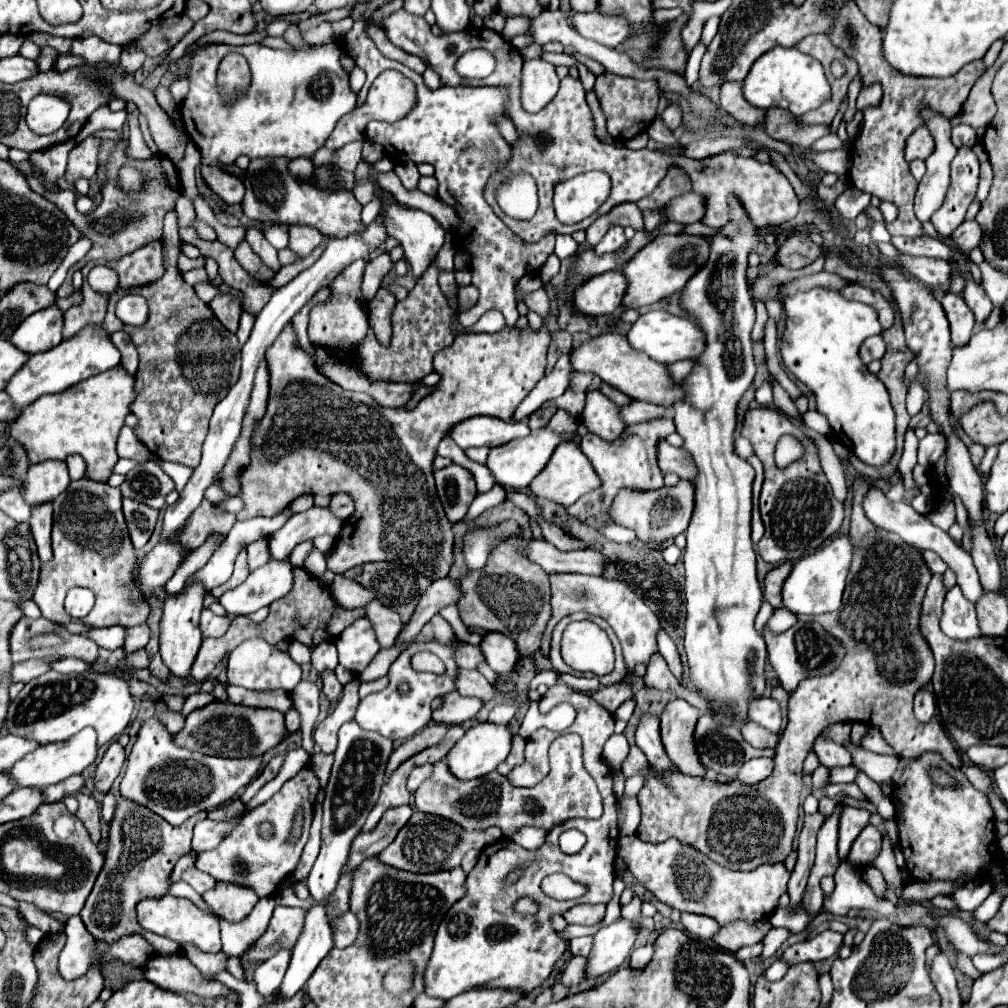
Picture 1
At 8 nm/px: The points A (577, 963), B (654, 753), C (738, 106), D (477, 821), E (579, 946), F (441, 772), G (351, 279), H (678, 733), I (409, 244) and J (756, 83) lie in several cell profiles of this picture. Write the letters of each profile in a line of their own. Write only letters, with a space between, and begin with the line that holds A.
A
B
C
D F
E
G
H
I
J

